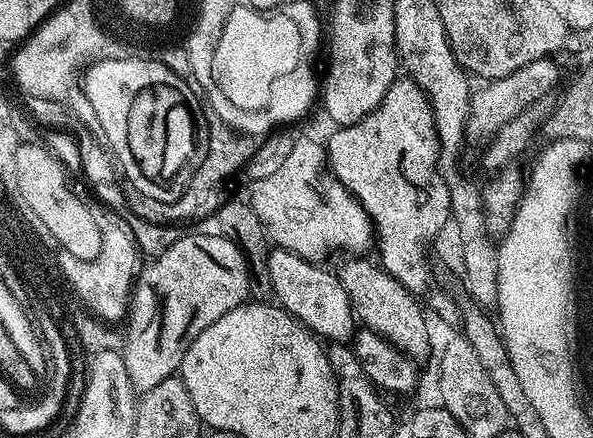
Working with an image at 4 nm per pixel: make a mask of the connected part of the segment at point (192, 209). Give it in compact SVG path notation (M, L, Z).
M207 111L206 125L210 131L210 146L206 150L204 162L188 182L184 194L180 194L180 198L176 198L167 204L162 204L156 198L148 198L137 194L127 195L125 199L133 215L144 218L144 222L181 225L182 220L194 219L195 222L198 222L215 212L217 206L212 204L210 200L216 200L216 196L225 197L227 195L226 183L237 172L239 175L245 169L246 164L254 156L256 144L251 137L239 134L233 126L224 122L224 118L220 118L220 114L216 111Z

